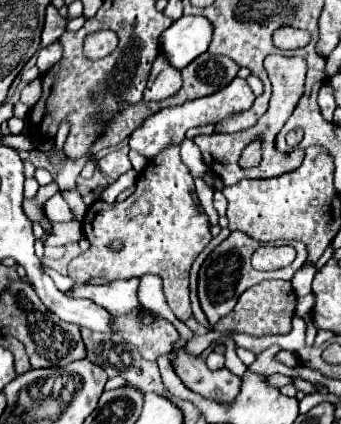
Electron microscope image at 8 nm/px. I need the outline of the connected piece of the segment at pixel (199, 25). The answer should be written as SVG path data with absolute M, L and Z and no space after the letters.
M182 16L162 32L162 48L168 62L182 70L212 42L212 24L204 16Z

